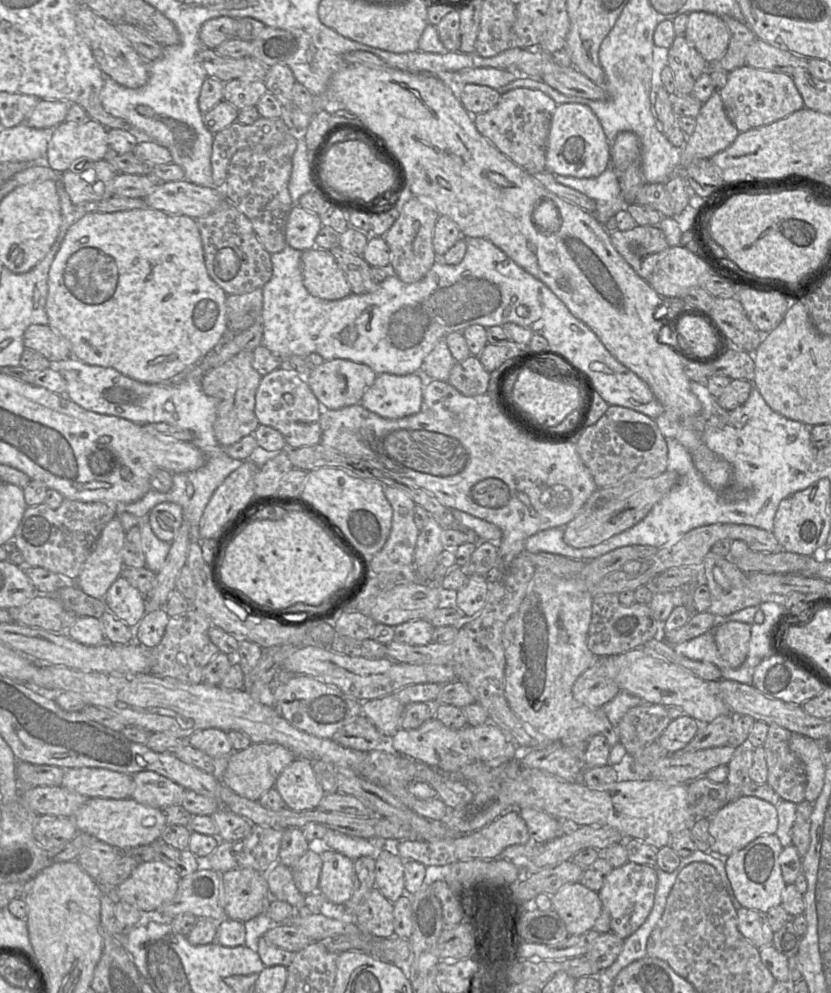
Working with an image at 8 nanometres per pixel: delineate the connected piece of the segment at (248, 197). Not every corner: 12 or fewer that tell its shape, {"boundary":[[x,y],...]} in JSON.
{"boundary":[[298,135],[238,150],[223,197],[270,254],[287,245]]}

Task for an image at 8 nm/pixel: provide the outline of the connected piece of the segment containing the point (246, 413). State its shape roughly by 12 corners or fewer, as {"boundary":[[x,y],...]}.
{"boundary":[[244,350],[201,378],[223,448],[260,425],[262,376]]}

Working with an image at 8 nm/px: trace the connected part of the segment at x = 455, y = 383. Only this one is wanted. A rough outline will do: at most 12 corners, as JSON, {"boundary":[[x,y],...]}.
{"boundary":[[479,357],[455,363],[448,383],[465,396],[487,393]]}

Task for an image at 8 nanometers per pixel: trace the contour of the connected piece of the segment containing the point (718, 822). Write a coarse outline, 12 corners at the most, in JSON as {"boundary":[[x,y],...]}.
{"boundary":[[754,796],[710,818],[710,850],[729,857],[776,834],[776,806]]}

